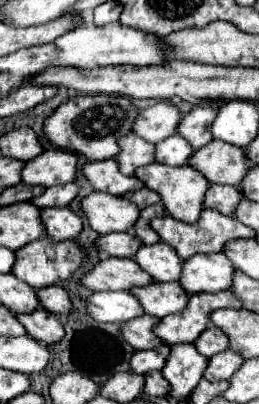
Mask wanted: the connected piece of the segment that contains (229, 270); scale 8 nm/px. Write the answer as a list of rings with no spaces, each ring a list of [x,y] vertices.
[[[221,252],[195,254],[183,260],[179,284],[187,294],[221,292],[231,286],[231,276],[233,276],[233,266]]]

